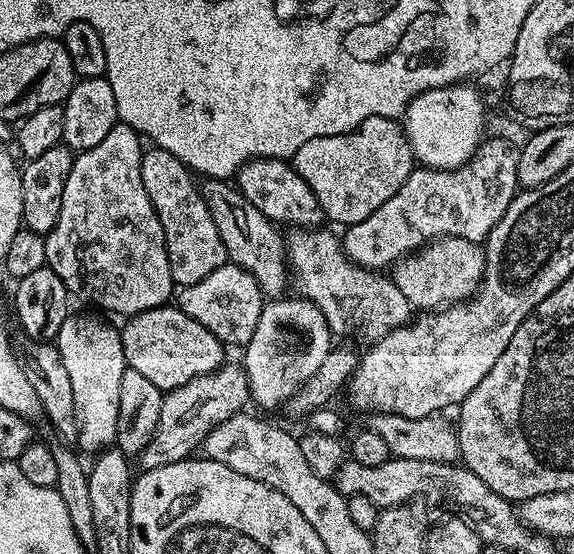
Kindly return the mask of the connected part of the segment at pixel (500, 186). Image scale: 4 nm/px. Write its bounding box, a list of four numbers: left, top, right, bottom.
[342,138,519,271]

